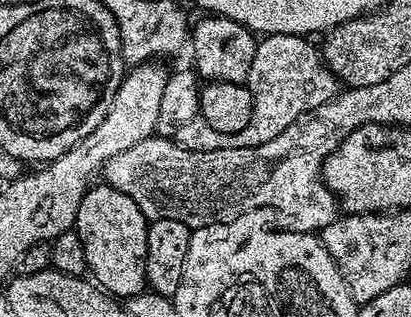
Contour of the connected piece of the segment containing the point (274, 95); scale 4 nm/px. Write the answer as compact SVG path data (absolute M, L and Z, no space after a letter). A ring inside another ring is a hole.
M272 34L263 36L252 57L245 84L252 93L253 113L240 133L221 133L201 117L184 122L172 136L174 143L193 151L215 151L251 147L272 141L294 120L334 98L338 80L324 64L321 52L305 36Z

